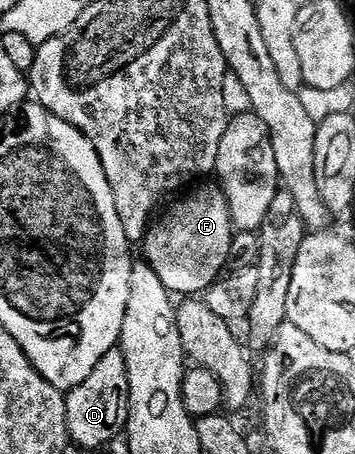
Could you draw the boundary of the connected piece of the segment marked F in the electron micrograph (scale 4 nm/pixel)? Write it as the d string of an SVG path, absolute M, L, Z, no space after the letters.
M218 186L199 188L181 195L167 209L169 212L165 211L149 227L148 234L142 241L143 259L153 268L154 273L158 274L162 285L172 294L207 292L220 279L225 271L224 263L232 252L234 225L230 206L226 202L226 194Z

